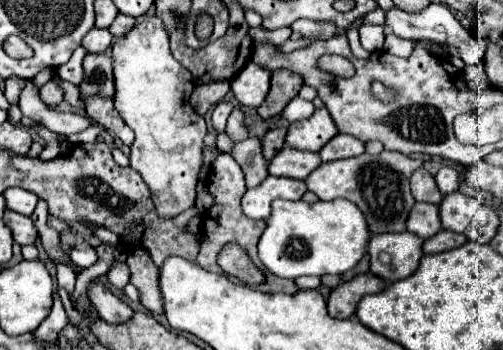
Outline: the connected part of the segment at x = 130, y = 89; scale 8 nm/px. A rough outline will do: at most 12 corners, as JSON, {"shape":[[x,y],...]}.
{"shape":[[152,16],[112,44],[130,168],[160,218],[196,202],[204,118]]}

